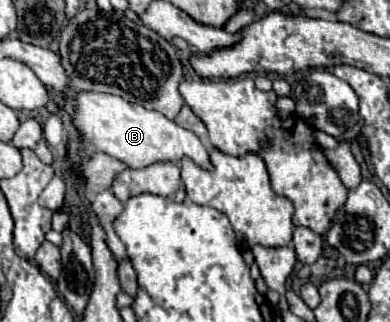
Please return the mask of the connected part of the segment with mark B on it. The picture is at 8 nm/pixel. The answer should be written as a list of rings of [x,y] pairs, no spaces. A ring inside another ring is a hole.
[[[79,92],[79,108],[73,112],[73,120],[89,144],[109,156],[119,158],[129,168],[145,168],[155,162],[179,162],[183,156],[187,156],[199,168],[211,170],[209,150],[197,134],[191,134],[191,130],[175,124],[155,110],[145,110],[143,106],[131,104],[119,96]]]

